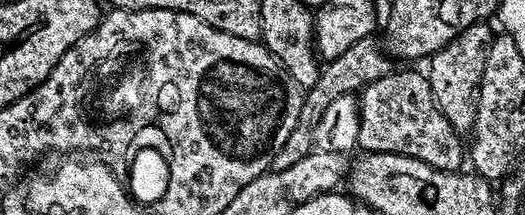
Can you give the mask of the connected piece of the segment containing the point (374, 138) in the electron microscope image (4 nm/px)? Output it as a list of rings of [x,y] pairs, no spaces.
[[[392,70],[391,74],[373,81],[364,87],[357,99],[359,113],[358,146],[364,152],[380,151],[381,153],[397,153],[417,157],[425,161],[425,165],[433,165],[442,171],[458,171],[465,163],[465,143],[462,143],[460,132],[449,125],[449,121],[441,113],[437,101],[433,97],[433,89],[429,85],[426,74],[420,71]]]

